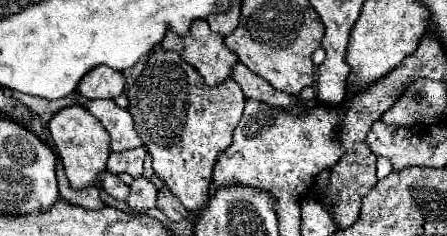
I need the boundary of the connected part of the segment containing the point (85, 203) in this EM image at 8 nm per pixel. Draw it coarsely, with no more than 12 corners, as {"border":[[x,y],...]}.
{"border":[[58,160],[60,196],[80,208],[98,210],[106,204],[98,188],[72,190]]}

